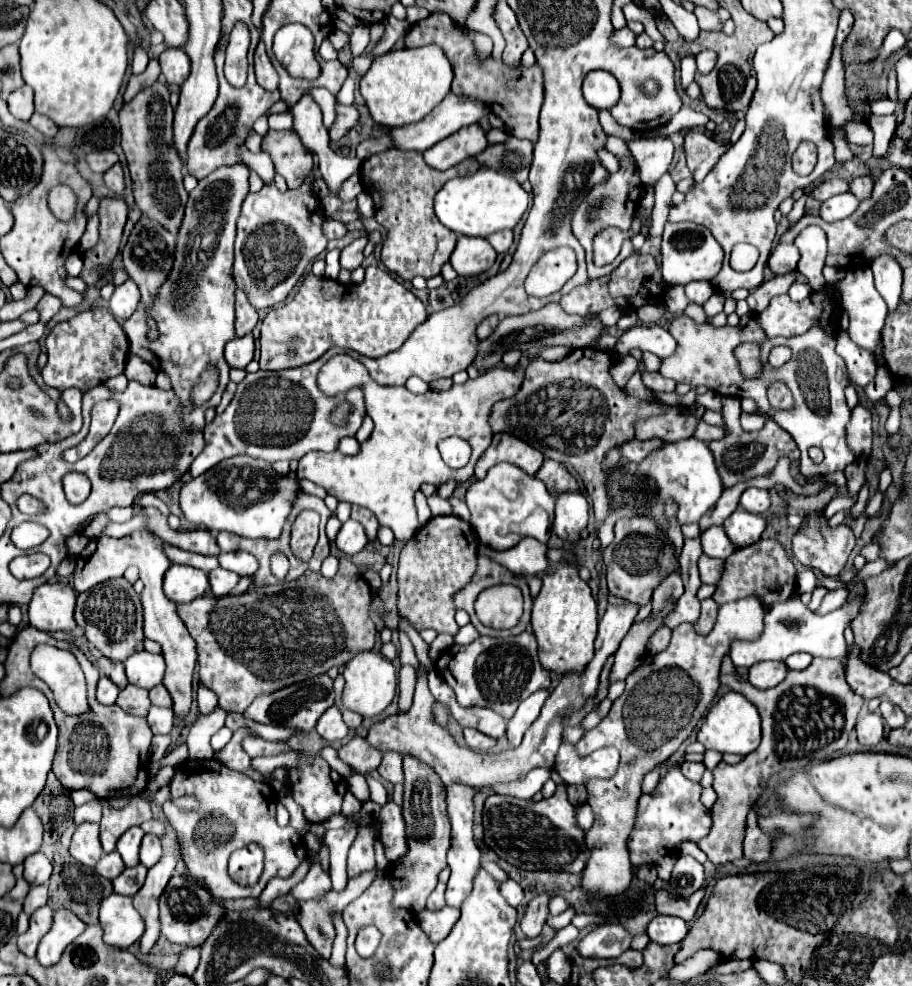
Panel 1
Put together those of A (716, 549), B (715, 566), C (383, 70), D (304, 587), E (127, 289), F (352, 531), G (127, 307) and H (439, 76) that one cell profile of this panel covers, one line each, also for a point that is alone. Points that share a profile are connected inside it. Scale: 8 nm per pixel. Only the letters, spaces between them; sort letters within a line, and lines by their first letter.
A
B
C H
D
E G
F

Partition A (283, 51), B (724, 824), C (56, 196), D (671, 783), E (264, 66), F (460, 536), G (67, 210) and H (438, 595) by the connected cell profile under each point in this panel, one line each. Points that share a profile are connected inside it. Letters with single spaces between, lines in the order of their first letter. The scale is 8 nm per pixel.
A
B
C G
D
E
F H

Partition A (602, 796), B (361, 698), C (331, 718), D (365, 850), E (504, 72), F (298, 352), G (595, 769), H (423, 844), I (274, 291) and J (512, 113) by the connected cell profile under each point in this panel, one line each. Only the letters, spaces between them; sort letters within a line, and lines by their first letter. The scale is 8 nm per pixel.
A
B
C
D
E J
F
G
H
I

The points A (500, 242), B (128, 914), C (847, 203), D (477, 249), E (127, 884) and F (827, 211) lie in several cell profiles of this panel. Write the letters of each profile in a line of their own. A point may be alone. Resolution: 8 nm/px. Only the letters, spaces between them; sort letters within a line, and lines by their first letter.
A
B
C F
D
E

